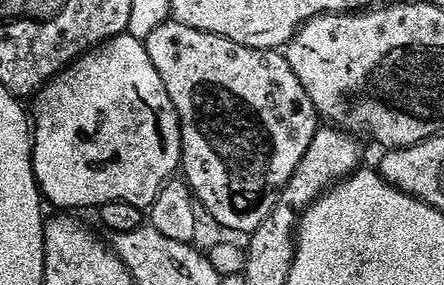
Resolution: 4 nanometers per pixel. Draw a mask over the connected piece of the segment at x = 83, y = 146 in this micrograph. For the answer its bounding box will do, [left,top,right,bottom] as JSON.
[33,34,183,210]

